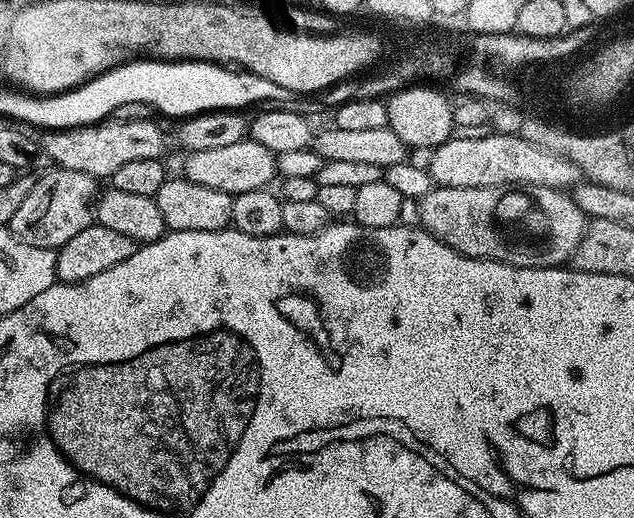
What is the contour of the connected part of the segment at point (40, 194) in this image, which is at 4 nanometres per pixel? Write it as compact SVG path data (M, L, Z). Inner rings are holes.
M49 167L35 177L30 194L26 194L22 207L14 213L11 232L33 250L60 249L66 242L70 242L70 238L74 238L74 234L86 230L94 223L94 201L98 195L96 184L97 177L82 174L82 170Z

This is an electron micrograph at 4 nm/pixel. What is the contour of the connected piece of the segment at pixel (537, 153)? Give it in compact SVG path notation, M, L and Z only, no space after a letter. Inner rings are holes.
M492 132L488 136L480 134L460 134L451 140L442 142L437 148L431 149L432 156L426 161L429 174L432 175L433 185L449 188L450 186L523 186L525 184L541 184L547 188L568 190L581 179L582 173L574 162L556 152L548 152L545 148L534 146L523 140L519 134L502 134Z

